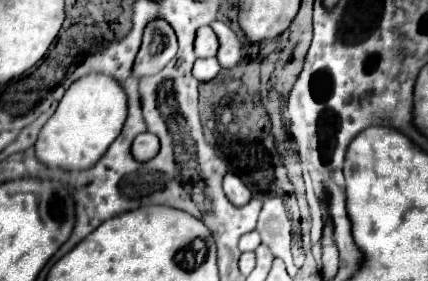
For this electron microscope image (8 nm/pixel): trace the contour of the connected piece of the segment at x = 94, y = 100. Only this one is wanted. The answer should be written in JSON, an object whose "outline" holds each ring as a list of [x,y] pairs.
{"outline":[[[88,74],[78,78],[60,100],[52,118],[44,124],[38,142],[36,156],[56,168],[66,170],[86,170],[98,162],[98,158],[108,150],[108,146],[120,134],[128,114],[126,90],[106,74]]]}

